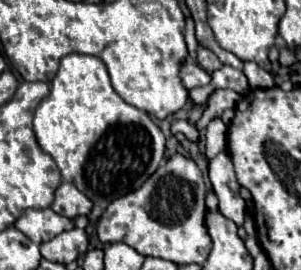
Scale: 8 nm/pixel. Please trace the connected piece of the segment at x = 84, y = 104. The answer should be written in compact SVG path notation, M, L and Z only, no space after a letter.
M70 53L60 59L60 69L50 83L50 95L44 97L36 107L34 133L42 151L56 161L62 179L76 185L82 193L86 193L86 197L90 197L90 201L102 209L106 209L110 201L142 187L142 183L158 169L166 151L164 133L150 119L150 115L138 107L128 105L114 91L104 61L82 53Z

